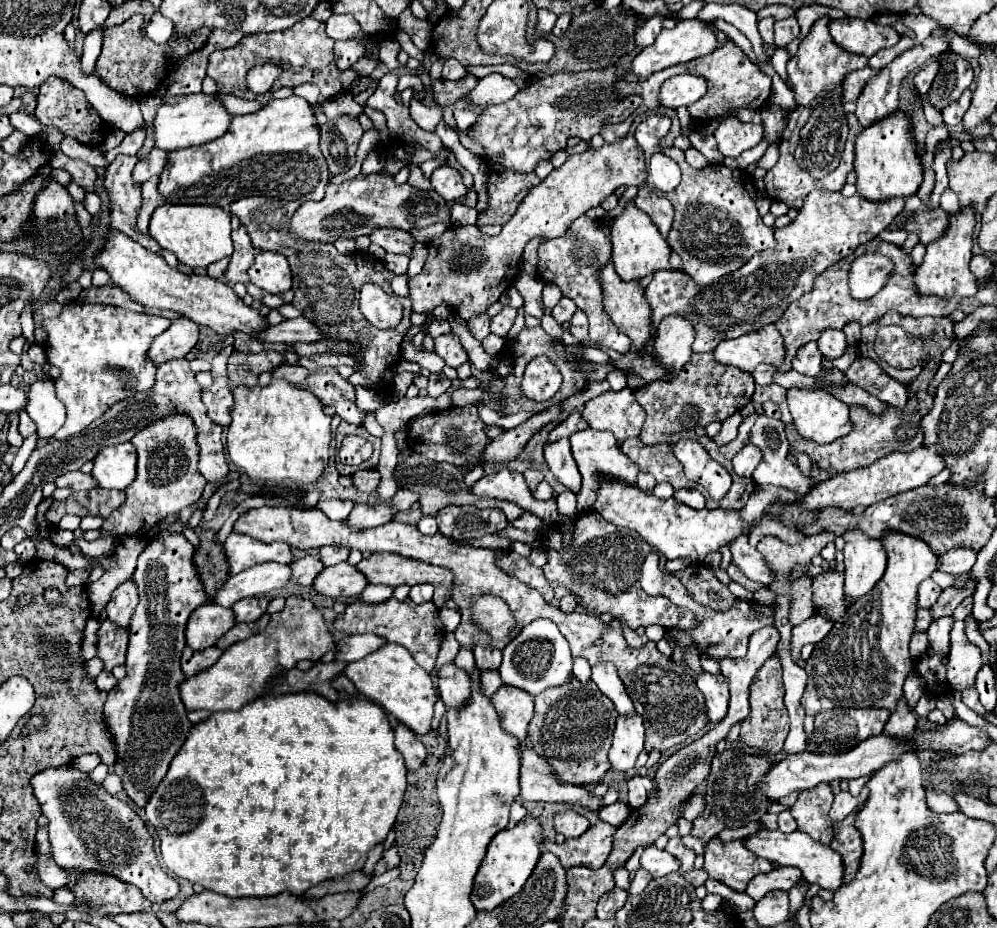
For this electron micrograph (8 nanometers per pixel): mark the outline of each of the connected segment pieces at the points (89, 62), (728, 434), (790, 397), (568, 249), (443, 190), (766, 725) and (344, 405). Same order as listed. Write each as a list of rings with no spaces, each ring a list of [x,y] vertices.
[[[101,27],[93,29],[85,37],[83,55],[81,55],[81,67],[83,67],[85,73],[93,73],[95,71],[95,61],[97,61],[99,53],[101,53]]]
[[[739,413],[731,415],[727,421],[723,421],[723,427],[721,427],[721,431],[713,437],[713,441],[715,441],[717,445],[721,445],[721,441],[733,441],[733,439],[737,437],[737,427],[741,425],[741,421],[743,421],[743,417],[741,417]]]
[[[789,389],[787,391],[787,403],[793,415],[793,425],[799,431],[801,437],[811,439],[819,445],[833,443],[835,439],[845,437],[851,431],[849,421],[849,405],[839,401],[827,391],[803,391],[803,389]]]
[[[581,215],[571,227],[569,233],[557,239],[543,241],[539,245],[539,265],[537,265],[537,275],[545,283],[555,283],[563,297],[569,297],[575,301],[579,309],[587,313],[589,322],[589,337],[595,345],[599,347],[609,347],[617,353],[625,353],[631,347],[631,341],[613,325],[611,319],[607,319],[603,311],[602,289],[599,287],[599,281],[595,277],[597,269],[605,263],[609,263],[611,257],[611,241],[601,233],[597,221],[589,219],[587,215]]]
[[[437,167],[431,175],[431,187],[447,201],[459,199],[467,193],[467,187],[463,183],[463,177],[459,171],[451,167]]]
[[[771,657],[769,661],[765,661],[765,665],[757,671],[753,683],[751,683],[751,713],[749,717],[741,723],[741,733],[739,733],[739,741],[749,745],[751,749],[757,749],[763,755],[777,755],[783,747],[783,741],[789,733],[789,717],[787,717],[787,709],[783,705],[783,697],[785,697],[785,689],[783,689],[783,679],[781,679],[781,661]]]
[[[283,363],[271,371],[271,377],[287,379],[291,385],[311,391],[323,405],[335,407],[335,413],[349,423],[359,425],[363,419],[363,411],[359,411],[355,405],[353,385],[349,385],[333,367],[317,369],[313,375],[311,371],[299,365],[293,367]]]

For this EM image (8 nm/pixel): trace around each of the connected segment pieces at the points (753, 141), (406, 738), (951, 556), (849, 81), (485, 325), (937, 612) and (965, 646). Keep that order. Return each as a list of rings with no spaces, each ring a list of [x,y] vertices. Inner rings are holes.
[[[725,117],[713,135],[723,157],[739,157],[743,151],[755,147],[763,139],[763,127],[743,123],[737,117]]]
[[[397,725],[395,745],[401,751],[401,755],[405,757],[407,769],[419,769],[425,763],[425,757],[427,757],[425,745],[419,741],[419,737],[415,733],[405,729],[405,725]]]
[[[957,547],[957,549],[951,549],[939,557],[937,569],[943,573],[953,573],[953,575],[967,573],[967,571],[971,571],[975,557],[977,557],[977,553],[973,553],[973,549],[959,549]]]
[[[865,67],[857,73],[849,73],[849,77],[845,77],[845,111],[847,113],[853,113],[855,111],[855,103],[857,103],[857,97],[863,93],[863,87],[867,85],[867,81],[871,77],[875,77],[877,71]]]
[[[487,315],[473,317],[473,319],[467,321],[467,327],[469,327],[469,333],[471,333],[477,341],[483,341],[483,339],[489,335],[489,317],[487,317]]]
[[[973,579],[969,581],[969,589],[959,589],[959,591],[953,589],[953,587],[943,589],[941,595],[939,595],[939,599],[937,599],[937,603],[931,607],[931,617],[933,617],[933,621],[937,621],[939,617],[945,617],[945,615],[953,615],[955,607],[957,607],[965,597],[971,597],[973,591],[975,591],[975,581],[973,581]]]
[[[955,621],[951,629],[953,649],[947,657],[947,681],[951,689],[963,691],[975,687],[975,675],[981,669],[981,653],[975,645],[971,645],[965,637],[963,621]]]

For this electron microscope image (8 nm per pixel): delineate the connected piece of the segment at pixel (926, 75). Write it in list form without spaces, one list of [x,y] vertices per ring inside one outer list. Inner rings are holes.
[[[937,61],[925,63],[925,65],[917,71],[917,75],[915,75],[915,87],[917,87],[923,95],[929,91],[929,85],[931,85],[931,81],[935,79],[937,71],[939,71],[939,63],[937,63]]]

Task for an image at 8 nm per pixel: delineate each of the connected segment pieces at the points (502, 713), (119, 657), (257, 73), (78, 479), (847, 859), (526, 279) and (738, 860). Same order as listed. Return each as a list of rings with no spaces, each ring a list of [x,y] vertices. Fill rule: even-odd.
[[[501,687],[493,697],[493,707],[499,713],[501,729],[509,735],[523,741],[527,737],[527,727],[533,717],[533,697],[529,693],[521,693],[521,689]]]
[[[103,621],[97,631],[97,657],[103,661],[105,671],[125,663],[127,653],[127,631],[121,633],[111,621]]]
[[[263,63],[263,65],[255,65],[249,73],[247,73],[247,89],[259,97],[265,95],[273,83],[281,77],[283,69],[277,63]]]
[[[71,471],[71,473],[65,473],[65,475],[59,475],[55,479],[55,485],[57,487],[69,487],[73,491],[83,491],[83,489],[91,489],[91,487],[97,487],[97,483],[93,483],[91,475],[85,475],[81,471]]]
[[[849,815],[843,821],[833,823],[835,837],[831,841],[831,847],[843,859],[843,869],[845,869],[843,883],[849,883],[855,877],[855,873],[859,869],[859,857],[861,857],[861,835],[857,833],[857,829],[853,825],[853,817],[855,815]]]
[[[521,271],[521,275],[515,281],[517,291],[525,299],[525,305],[523,305],[525,313],[529,313],[529,315],[533,315],[537,319],[543,315],[543,303],[541,303],[543,285],[545,283],[535,273],[525,273],[525,271]]]
[[[717,839],[705,845],[705,863],[703,869],[709,873],[711,879],[717,879],[731,887],[733,891],[743,893],[747,883],[757,873],[767,873],[773,869],[771,861],[759,859],[749,853],[741,841],[719,843]]]

